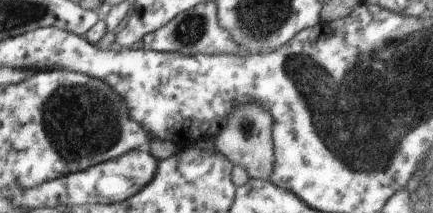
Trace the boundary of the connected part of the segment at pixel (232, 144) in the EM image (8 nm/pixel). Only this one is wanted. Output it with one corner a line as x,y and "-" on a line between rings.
256,103
237,106
228,116
228,124
215,137
214,149
233,165
245,169
249,178
269,180
274,168
272,123
271,114

